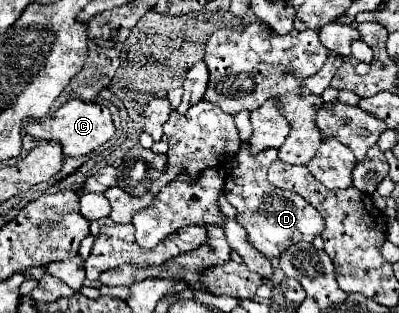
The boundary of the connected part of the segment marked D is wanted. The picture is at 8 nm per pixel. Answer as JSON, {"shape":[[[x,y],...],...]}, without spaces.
{"shape":[[[244,142],[236,160],[238,166],[230,170],[226,178],[224,194],[236,210],[238,216],[236,220],[246,228],[250,242],[258,248],[260,254],[266,258],[276,258],[280,256],[288,246],[306,240],[312,242],[324,226],[324,220],[316,208],[312,208],[302,196],[296,196],[292,190],[280,190],[272,186],[266,178],[270,164],[278,158],[276,148],[268,148],[264,152],[252,154],[250,152],[250,142]]]}

